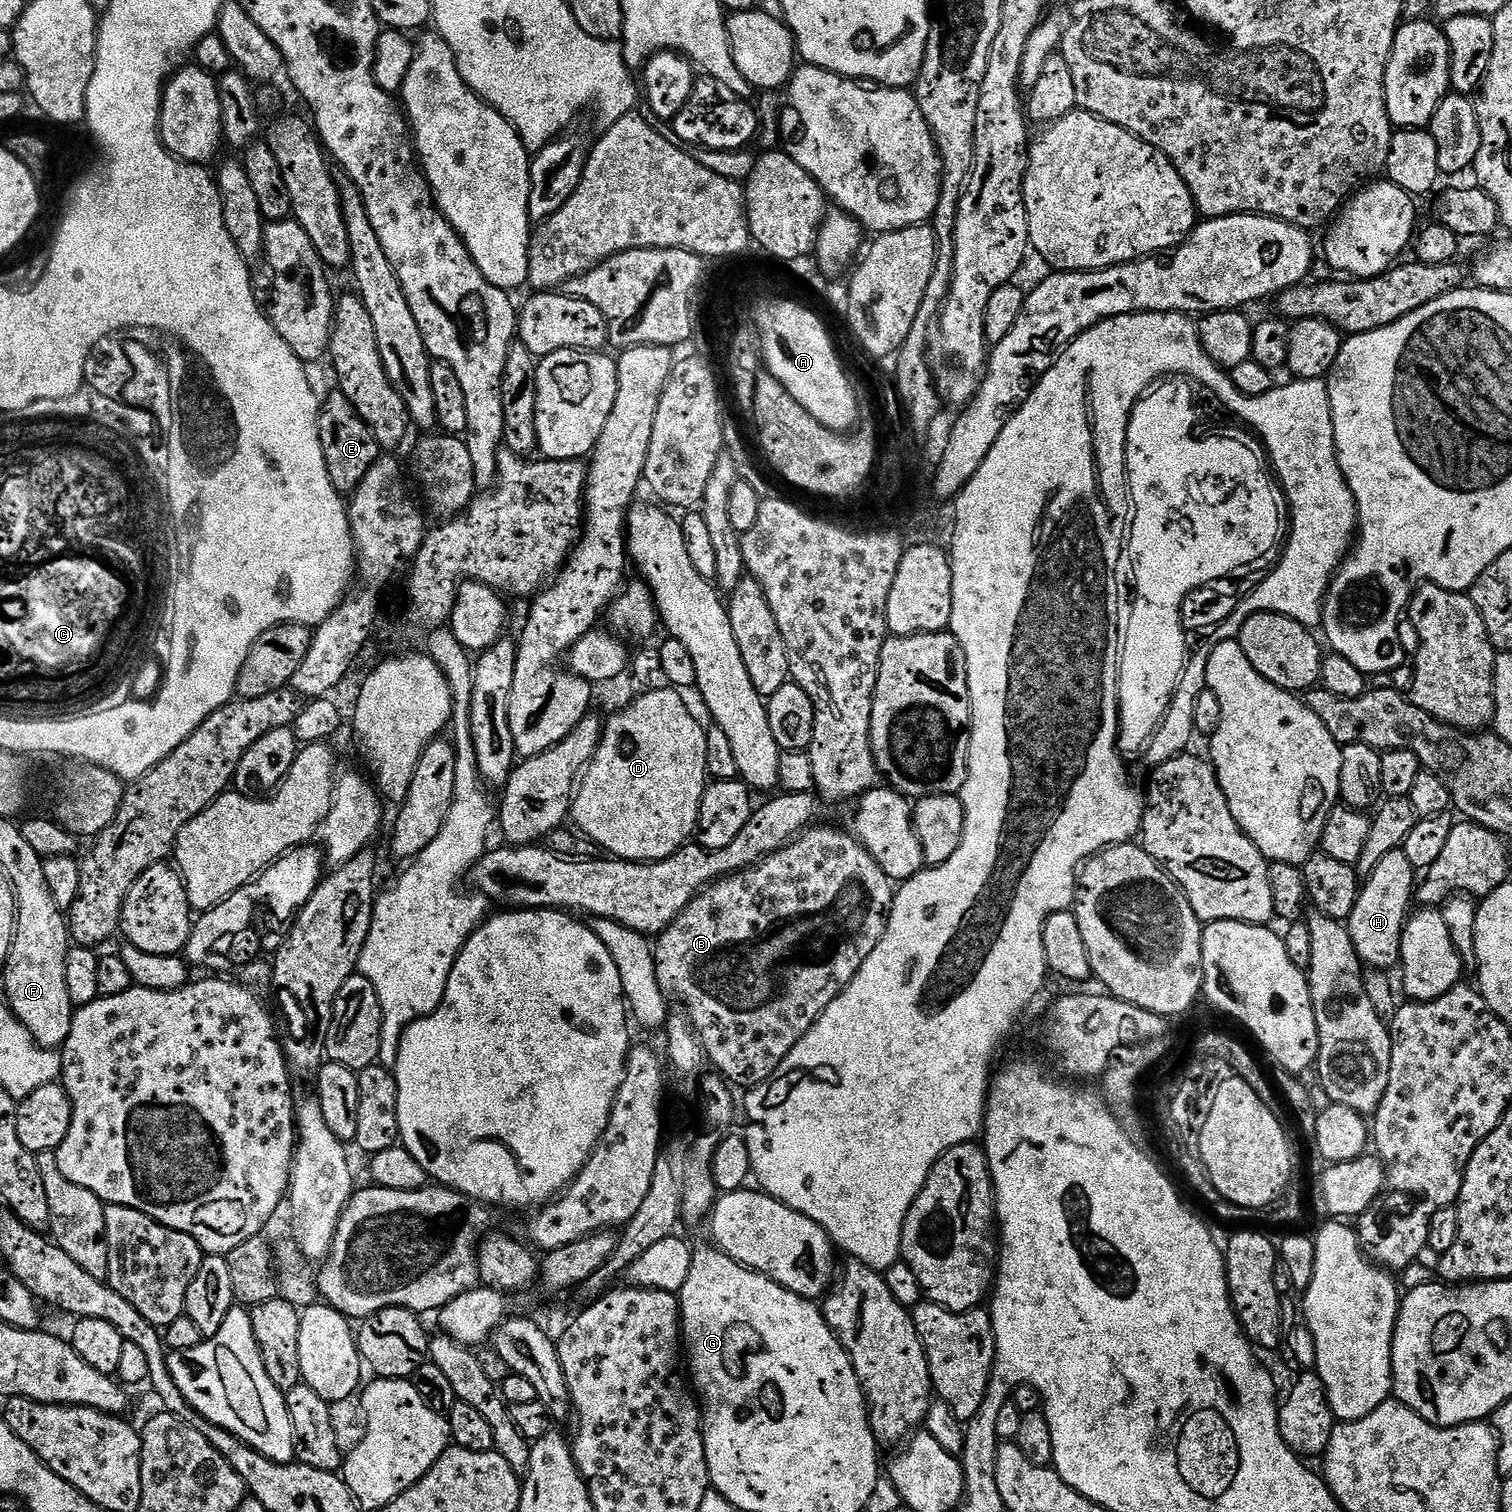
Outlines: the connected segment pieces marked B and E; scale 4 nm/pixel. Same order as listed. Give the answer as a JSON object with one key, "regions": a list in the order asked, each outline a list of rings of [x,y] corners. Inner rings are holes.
{"regions":[[[[812,826],[801,832],[792,843],[779,848],[777,852],[771,852],[760,863],[753,864],[742,872],[726,875],[720,880],[713,880],[704,891],[696,893],[694,899],[684,907],[682,914],[678,914],[676,921],[654,940],[658,986],[665,996],[684,1003],[683,1011],[692,1021],[696,1035],[700,1037],[707,1063],[711,1067],[713,1064],[729,1080],[729,1085],[737,1084],[743,1090],[751,1090],[772,1077],[782,1058],[786,1058],[786,1054],[794,1050],[794,1046],[806,1035],[810,1026],[824,1013],[826,1006],[830,1006],[836,995],[858,974],[862,962],[866,962],[874,946],[878,946],[888,925],[888,914],[892,911],[894,881],[885,874],[882,866],[878,866],[878,862],[874,862],[872,855],[856,841],[856,837],[847,831],[839,832],[836,828],[816,827]]],[[[333,390],[327,397],[323,397],[320,405],[320,421],[318,422],[322,454],[326,458],[326,470],[330,470],[330,482],[334,482],[336,491],[341,494],[351,494],[366,478],[366,470],[374,466],[374,462],[382,455],[380,443],[374,438],[370,426],[362,422],[358,410],[346,398],[346,394]]]]}

